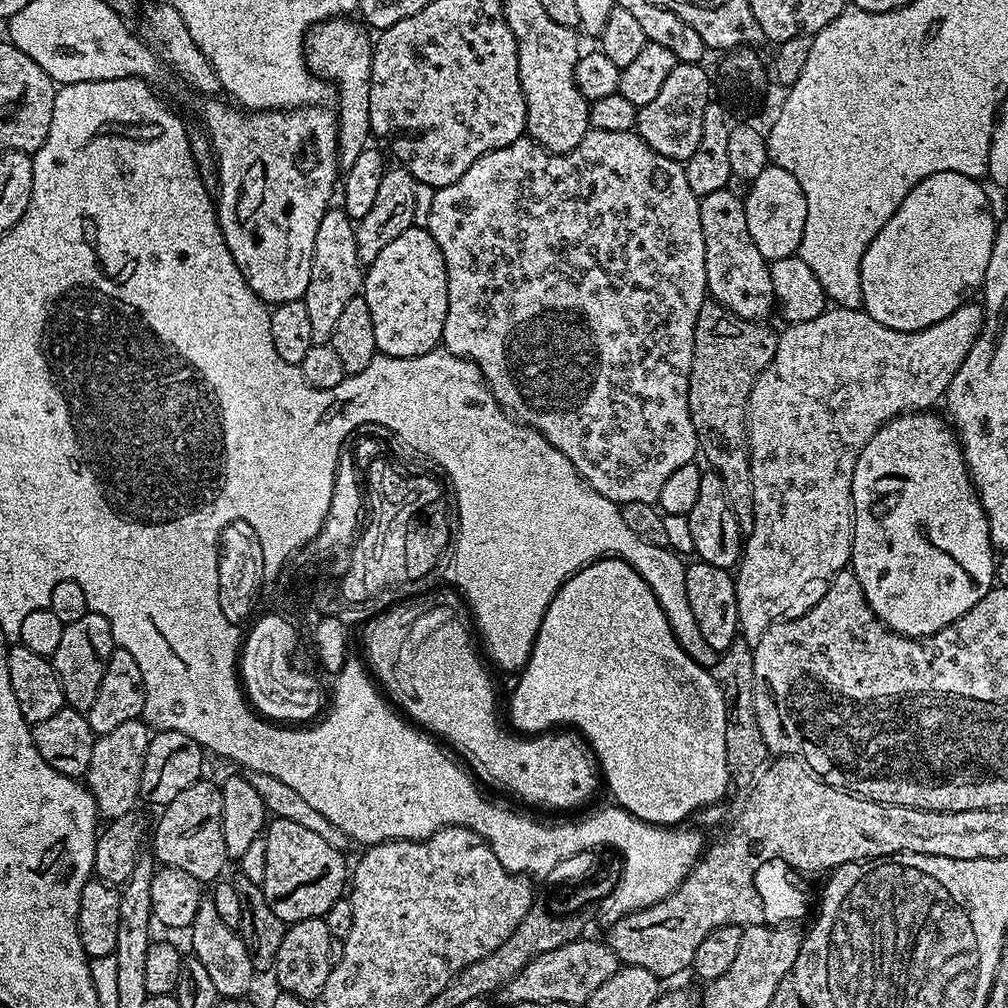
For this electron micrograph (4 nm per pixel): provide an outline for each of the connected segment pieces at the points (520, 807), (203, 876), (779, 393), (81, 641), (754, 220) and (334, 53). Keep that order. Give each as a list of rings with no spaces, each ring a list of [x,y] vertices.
[[[381,684],[379,688],[384,692],[387,698],[387,705],[390,707],[391,712],[393,712],[393,715],[397,715],[400,718],[400,724],[406,726],[410,722],[416,722],[416,724],[420,724],[426,728],[430,734],[436,734],[438,748],[440,748],[445,761],[462,766],[466,770],[466,774],[469,775],[469,783],[473,787],[476,787],[478,792],[482,793],[484,797],[490,799],[490,802],[496,803],[497,807],[506,808],[506,810],[512,812],[512,816],[523,817],[524,821],[532,820],[538,826],[543,826],[551,822],[573,823],[586,820],[586,814],[590,810],[590,798],[598,798],[599,792],[608,787],[606,776],[602,772],[600,753],[595,753],[595,745],[590,745],[590,738],[587,738],[587,733],[579,724],[574,724],[571,721],[557,721],[554,724],[548,724],[548,726],[540,728],[528,740],[544,740],[544,736],[578,736],[580,738],[580,748],[584,748],[584,752],[588,752],[588,756],[592,756],[592,776],[596,776],[596,784],[592,784],[593,792],[588,792],[588,796],[584,796],[582,806],[579,810],[573,804],[536,804],[536,800],[528,800],[528,796],[520,796],[520,792],[512,792],[512,788],[504,788],[504,784],[496,784],[496,780],[484,780],[484,776],[480,776],[480,772],[476,772],[476,768],[480,768],[480,764],[476,764],[476,760],[472,760],[472,756],[468,756],[468,752],[464,752],[464,748],[460,748],[460,744],[452,744],[452,740],[448,740],[448,736],[444,736],[444,732],[436,732],[436,728],[428,728],[428,724],[424,724],[424,720],[416,720],[416,716],[412,716],[412,712],[408,712],[408,708],[404,708],[404,704],[400,704],[400,700],[396,700],[396,692],[392,692],[392,688],[388,688],[388,684]]]
[[[207,778],[197,780],[194,786],[186,786],[174,802],[163,805],[160,821],[155,821],[150,836],[150,848],[155,859],[165,868],[186,870],[195,880],[216,882],[221,879],[220,871],[230,860],[222,834],[221,785],[211,784]]]
[[[966,302],[954,310],[942,322],[934,322],[934,326],[926,326],[917,332],[903,332],[894,330],[890,326],[882,326],[870,314],[860,308],[829,307],[821,316],[810,322],[788,324],[785,332],[779,333],[776,341],[776,353],[770,363],[763,368],[750,390],[748,399],[748,460],[752,463],[752,501],[754,502],[754,522],[751,532],[747,533],[742,544],[742,555],[738,567],[735,569],[736,601],[738,602],[738,618],[740,619],[739,635],[753,646],[766,634],[770,625],[783,620],[793,620],[806,610],[810,610],[826,594],[828,581],[834,574],[849,567],[852,559],[852,471],[870,438],[888,420],[896,416],[903,416],[906,412],[919,412],[933,407],[936,399],[943,397],[948,391],[954,374],[958,374],[958,366],[970,354],[970,346],[978,338],[984,325],[984,309],[979,303]]]
[[[88,611],[85,616],[78,618],[78,622],[64,625],[62,642],[58,642],[58,650],[50,659],[60,679],[67,707],[87,714],[90,706],[94,706],[113,647],[110,622],[102,618],[102,614]]]
[[[769,163],[768,168],[751,180],[747,188],[748,196],[743,197],[746,230],[750,230],[754,246],[765,254],[795,253],[802,242],[806,218],[806,194],[802,194],[798,178],[794,178],[790,170],[782,170],[777,164]]]
[[[332,17],[321,20],[310,27],[304,40],[304,60],[307,62],[308,71],[320,79],[335,82],[338,80],[338,106],[336,105],[337,132],[339,146],[337,148],[337,165],[341,171],[348,171],[354,166],[364,148],[371,139],[370,126],[370,82],[372,81],[372,49],[374,47],[369,31],[359,22],[352,21],[349,17]]]

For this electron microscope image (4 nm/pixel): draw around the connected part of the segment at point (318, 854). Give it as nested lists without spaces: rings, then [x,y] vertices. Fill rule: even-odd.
[[[273,819],[267,825],[266,835],[266,874],[264,875],[264,897],[270,902],[270,910],[278,914],[285,925],[297,924],[300,920],[323,917],[342,899],[346,892],[346,881],[350,876],[349,865],[344,865],[345,853],[298,826],[298,822]]]

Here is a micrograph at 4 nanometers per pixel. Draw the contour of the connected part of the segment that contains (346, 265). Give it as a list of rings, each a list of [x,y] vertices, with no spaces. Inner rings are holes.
[[[329,207],[322,222],[318,222],[318,235],[314,237],[314,258],[310,266],[310,286],[306,286],[303,298],[306,314],[310,318],[310,330],[314,334],[313,344],[331,341],[334,325],[338,323],[343,308],[350,303],[350,298],[361,295],[365,271],[365,265],[358,258],[355,223],[344,213],[343,207]]]

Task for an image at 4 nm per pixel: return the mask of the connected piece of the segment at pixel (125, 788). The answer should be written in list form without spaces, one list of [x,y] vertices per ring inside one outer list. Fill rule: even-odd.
[[[143,719],[122,722],[122,726],[110,730],[110,734],[97,736],[90,754],[90,766],[86,773],[86,787],[96,803],[97,813],[111,822],[122,814],[133,811],[140,800],[140,783],[144,755],[150,739],[149,725]]]

